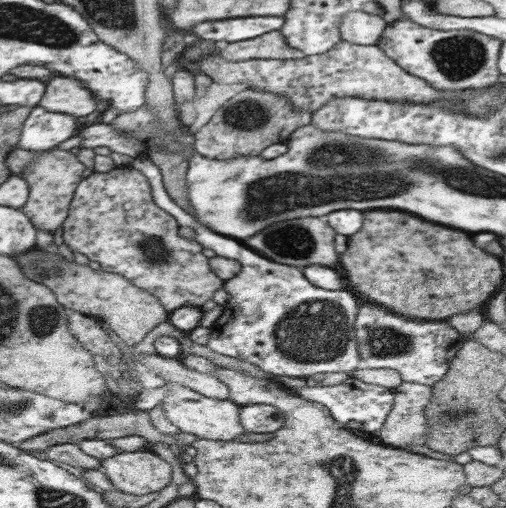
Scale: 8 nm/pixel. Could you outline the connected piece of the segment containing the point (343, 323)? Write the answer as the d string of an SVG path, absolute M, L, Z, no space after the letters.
M136 156L129 166L135 170L140 170L150 180L154 202L162 210L172 214L178 220L178 226L191 228L193 239L200 246L210 249L220 258L236 260L240 264L238 274L222 284L222 290L226 292L227 299L222 305L222 314L208 328L210 333L205 344L212 352L254 364L260 370L274 374L275 379L279 376L306 379L313 374L318 374L318 372L326 375L338 371L351 374L357 368L361 358L355 344L353 324L359 308L362 306L362 296L358 296L358 292L317 288L312 282L306 280L305 274L302 273L302 267L292 268L286 264L277 264L277 262L268 260L266 256L256 252L256 249L250 248L250 245L245 243L245 239L234 239L211 231L205 224L198 222L180 206L177 206L164 187L160 168L153 164L148 157Z

